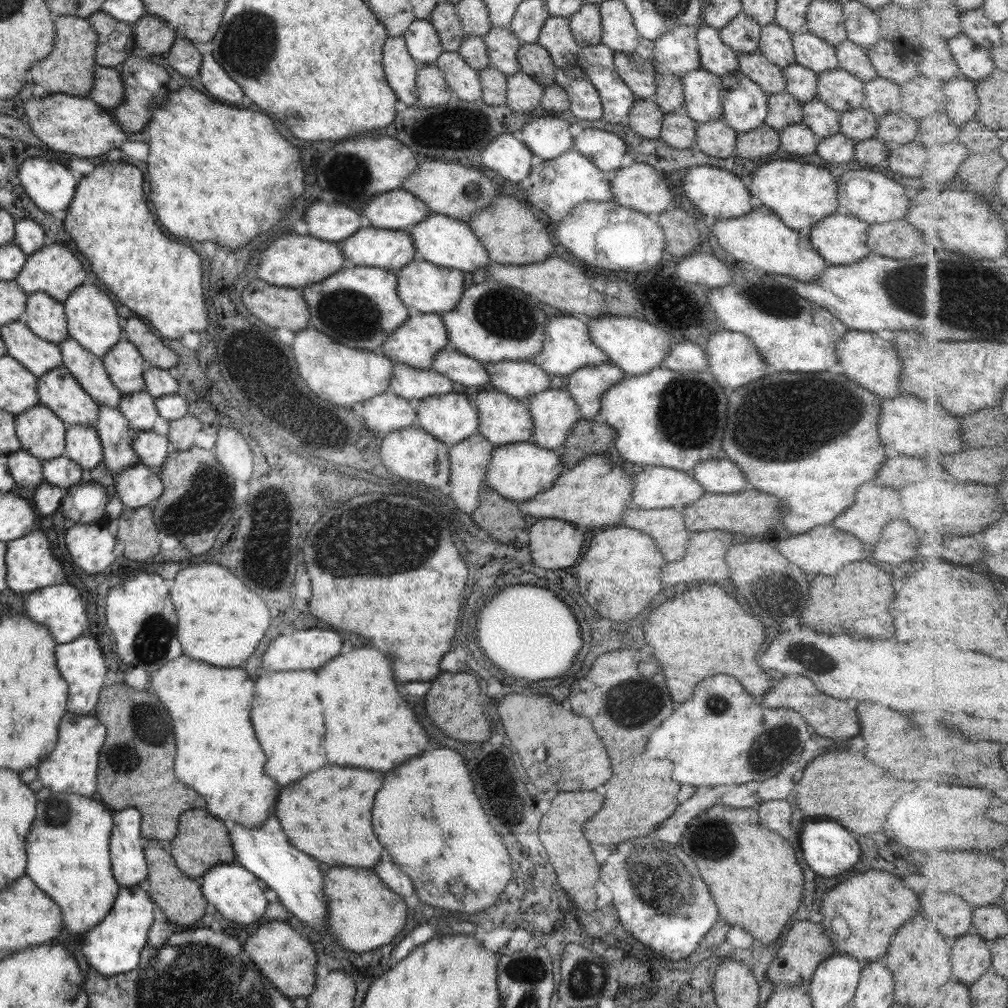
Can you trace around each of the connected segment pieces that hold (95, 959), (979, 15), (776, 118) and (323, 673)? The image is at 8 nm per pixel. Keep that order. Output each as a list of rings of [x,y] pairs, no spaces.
[[[139,886],[120,887],[109,913],[93,928],[81,934],[81,954],[88,966],[101,976],[129,972],[139,964],[141,950],[153,920],[153,901]]]
[[[984,7],[964,11],[961,20],[963,33],[985,48],[992,49],[1003,44],[1000,25],[986,15]]]
[[[787,92],[770,94],[766,114],[764,123],[779,132],[787,125],[797,124],[802,120],[802,103]]]
[[[357,648],[349,654],[335,656],[335,660],[315,670],[315,716],[323,720],[323,750],[327,750],[327,764],[337,764],[337,768],[391,770],[407,758],[419,756],[427,746],[425,732],[419,728],[413,712],[395,690],[387,660],[373,648]]]

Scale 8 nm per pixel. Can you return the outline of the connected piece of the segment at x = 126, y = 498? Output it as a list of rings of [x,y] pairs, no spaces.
[[[139,462],[113,476],[115,495],[124,507],[139,508],[162,493],[162,482],[156,470]]]

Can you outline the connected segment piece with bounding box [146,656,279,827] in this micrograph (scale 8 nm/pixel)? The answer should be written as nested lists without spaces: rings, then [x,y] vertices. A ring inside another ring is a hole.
[[[179,656],[149,677],[147,689],[157,696],[173,722],[177,744],[175,776],[193,788],[215,819],[257,827],[271,812],[279,786],[263,774],[265,756],[249,722],[253,680],[241,668],[213,668]]]

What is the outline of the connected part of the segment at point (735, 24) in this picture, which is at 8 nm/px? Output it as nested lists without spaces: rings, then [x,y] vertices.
[[[742,12],[721,28],[718,35],[721,42],[736,54],[758,51],[760,26]]]

